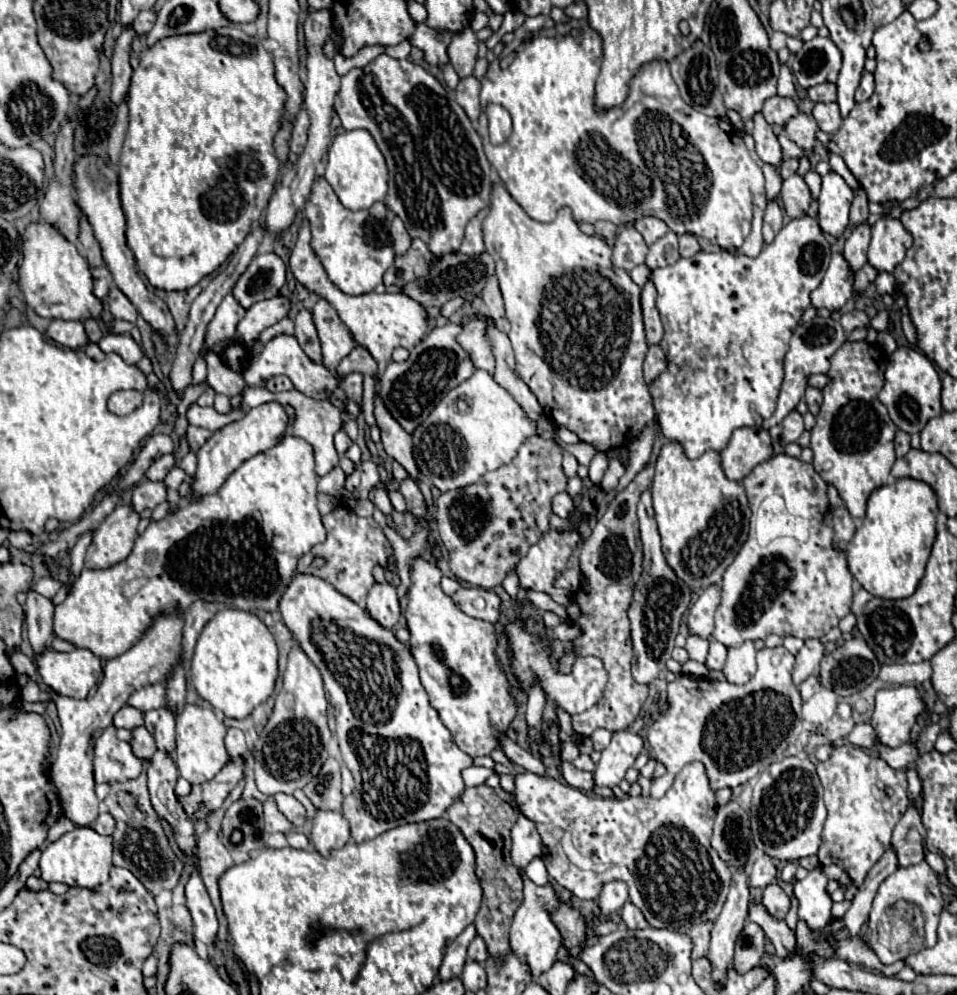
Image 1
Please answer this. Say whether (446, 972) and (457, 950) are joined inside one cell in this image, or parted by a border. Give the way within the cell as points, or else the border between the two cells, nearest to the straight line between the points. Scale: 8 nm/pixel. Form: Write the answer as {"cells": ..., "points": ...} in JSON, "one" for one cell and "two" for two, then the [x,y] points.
{"cells":"one","points":[[445,970]]}

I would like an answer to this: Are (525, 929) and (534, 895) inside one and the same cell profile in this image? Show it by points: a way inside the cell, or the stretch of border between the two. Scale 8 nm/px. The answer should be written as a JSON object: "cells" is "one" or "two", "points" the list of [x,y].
{"cells":"one","points":[[531,912]]}

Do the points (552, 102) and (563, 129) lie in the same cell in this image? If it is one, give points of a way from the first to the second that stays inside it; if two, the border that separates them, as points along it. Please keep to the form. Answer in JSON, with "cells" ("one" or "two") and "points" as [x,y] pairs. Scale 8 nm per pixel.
{"cells":"one","points":[[553,116]]}

